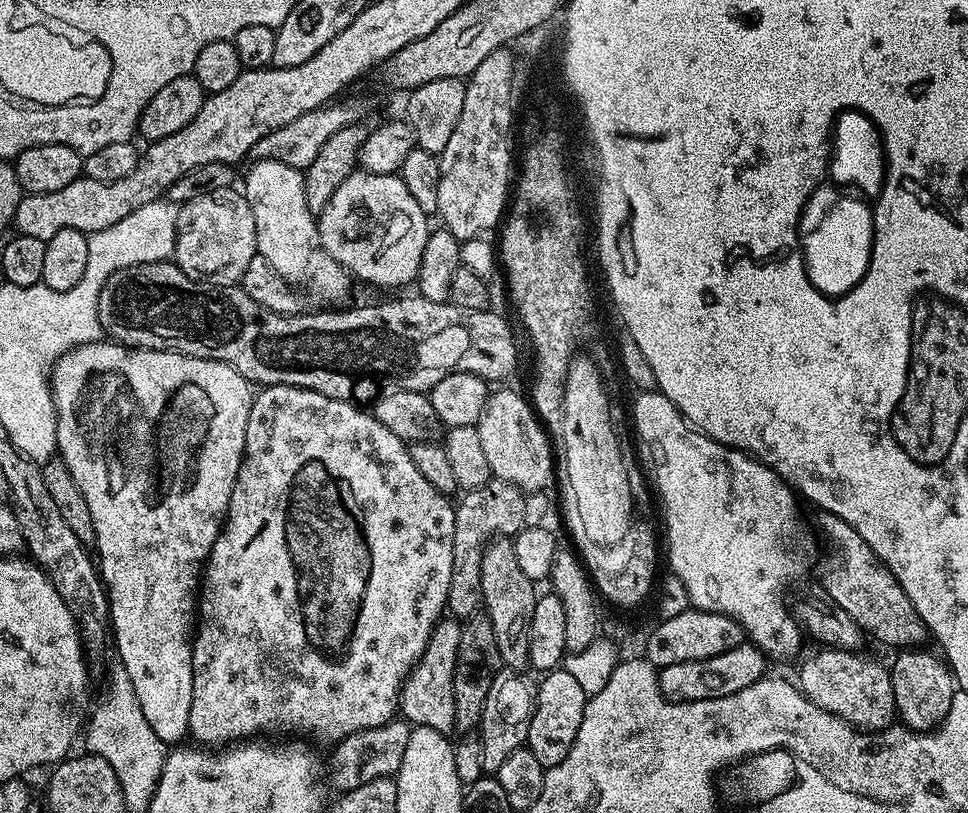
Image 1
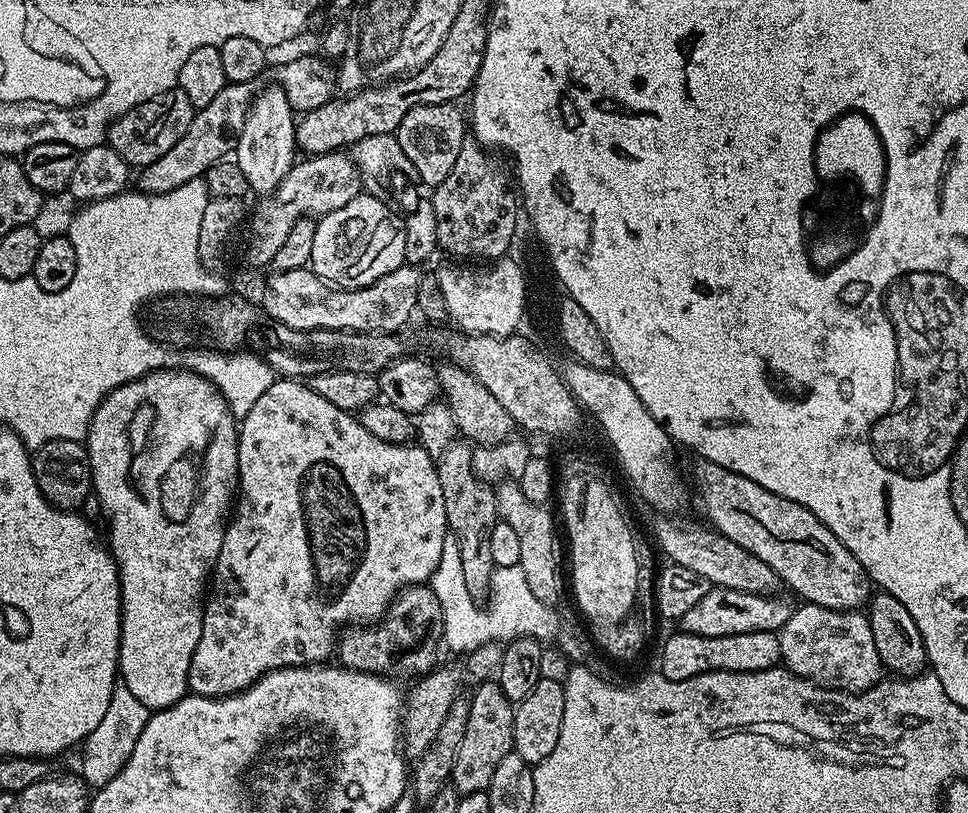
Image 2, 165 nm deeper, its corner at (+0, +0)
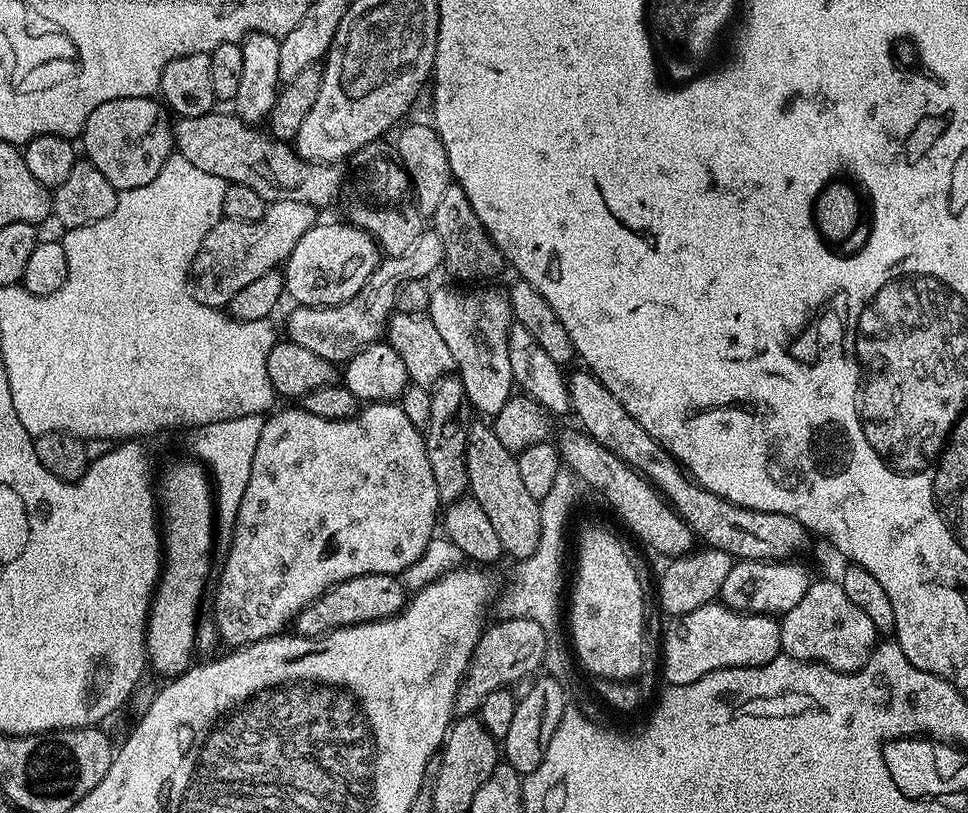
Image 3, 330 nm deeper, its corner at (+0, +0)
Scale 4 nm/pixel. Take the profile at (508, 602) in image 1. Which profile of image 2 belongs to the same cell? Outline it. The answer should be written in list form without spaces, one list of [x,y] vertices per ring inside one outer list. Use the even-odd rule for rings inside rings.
[[[458,438],[436,460],[436,473],[438,483],[442,485],[442,498],[446,502],[446,522],[450,535],[456,539],[456,553],[462,566],[462,579],[466,581],[466,590],[471,594],[472,599],[480,602],[488,595],[488,588],[492,585],[492,573],[496,571],[494,554],[490,552],[490,538],[494,534],[494,526],[498,523],[498,513],[496,511],[496,493],[483,480],[474,474],[472,469],[472,449],[471,443]]]

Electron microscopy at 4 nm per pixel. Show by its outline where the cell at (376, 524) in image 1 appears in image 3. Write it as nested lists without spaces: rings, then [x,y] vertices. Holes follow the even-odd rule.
[[[372,402],[367,406],[361,407],[360,411],[355,416],[348,420],[331,420],[330,418],[318,418],[318,414],[310,414],[302,406],[296,408],[284,408],[273,411],[271,415],[265,419],[262,426],[262,435],[258,438],[258,447],[254,450],[254,467],[250,470],[250,482],[246,482],[246,494],[242,496],[242,506],[238,508],[238,518],[236,525],[232,528],[230,543],[228,548],[228,557],[224,560],[224,569],[220,572],[220,581],[216,584],[216,617],[214,623],[216,625],[216,634],[221,641],[228,643],[229,649],[244,648],[247,644],[253,644],[259,640],[265,640],[271,636],[279,636],[285,631],[284,628],[295,621],[298,615],[305,606],[310,602],[314,602],[326,590],[330,590],[338,582],[342,582],[346,578],[354,578],[362,574],[402,574],[414,562],[418,562],[418,558],[422,558],[422,550],[426,550],[426,546],[432,541],[434,533],[438,528],[438,513],[441,511],[440,495],[438,494],[438,486],[434,482],[434,470],[430,470],[430,458],[426,458],[426,446],[424,445],[424,437],[421,429],[414,426],[414,422],[410,422],[410,418],[406,418],[406,414],[402,414],[399,403],[396,402]]]

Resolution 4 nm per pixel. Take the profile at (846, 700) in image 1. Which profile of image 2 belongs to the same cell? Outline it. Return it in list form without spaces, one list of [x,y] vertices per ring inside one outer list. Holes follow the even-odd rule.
[[[804,602],[793,611],[778,635],[783,667],[803,680],[859,694],[882,679],[885,667],[878,658],[874,634],[870,634],[870,622],[863,611],[839,612]]]

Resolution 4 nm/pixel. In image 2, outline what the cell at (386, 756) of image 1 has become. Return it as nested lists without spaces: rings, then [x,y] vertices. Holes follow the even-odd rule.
[[[493,642],[486,646],[478,646],[478,650],[467,653],[465,664],[444,664],[432,669],[431,672],[419,677],[415,681],[416,684],[412,688],[412,693],[407,693],[406,707],[402,712],[402,751],[405,757],[415,758],[422,754],[422,750],[426,750],[430,746],[430,742],[434,742],[434,738],[438,735],[439,728],[442,727],[442,721],[445,720],[446,714],[450,714],[450,706],[454,706],[456,697],[465,691],[464,684],[475,686],[481,682],[487,681],[488,676],[497,671],[504,657],[504,649],[499,643]]]

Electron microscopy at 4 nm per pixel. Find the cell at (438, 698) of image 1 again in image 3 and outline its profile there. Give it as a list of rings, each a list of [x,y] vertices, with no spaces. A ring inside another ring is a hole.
[[[362,574],[338,582],[326,590],[314,602],[296,615],[294,632],[297,636],[317,637],[332,631],[333,628],[349,628],[351,624],[365,624],[375,620],[385,620],[403,610],[410,599],[409,589],[396,574]]]

